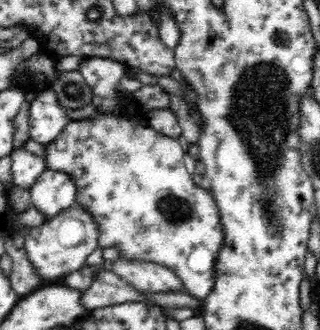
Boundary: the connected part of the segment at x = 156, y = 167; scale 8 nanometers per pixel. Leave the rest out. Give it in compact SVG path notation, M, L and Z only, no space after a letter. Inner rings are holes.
M86 58L78 69L93 93L93 104L101 115L85 121L71 120L63 133L47 144L46 168L69 174L78 189L76 203L90 211L101 227L99 246L118 247L126 259L151 261L168 266L182 279L191 295L205 299L214 290L215 264L225 243L225 230L217 202L206 184L197 185L185 168L185 151L177 138L153 130L145 123L145 111L138 107L131 93L119 92L125 67L109 59Z

